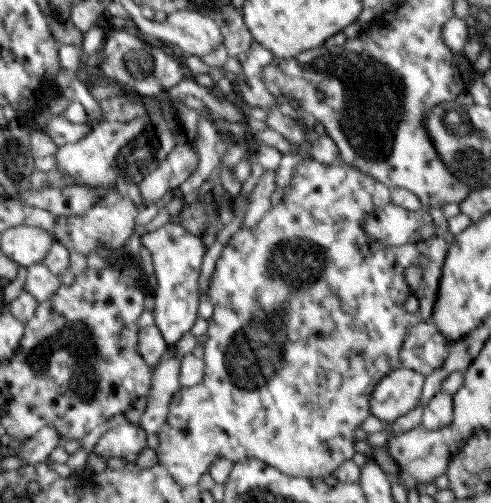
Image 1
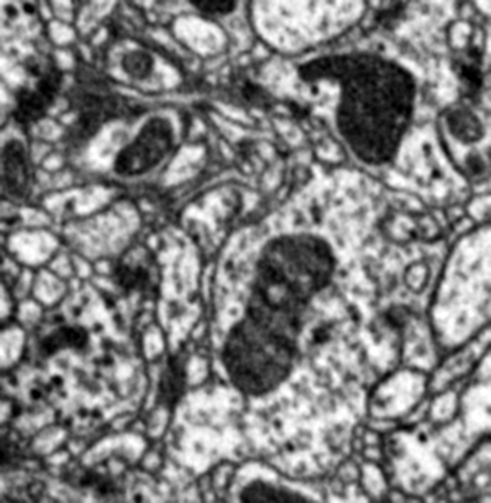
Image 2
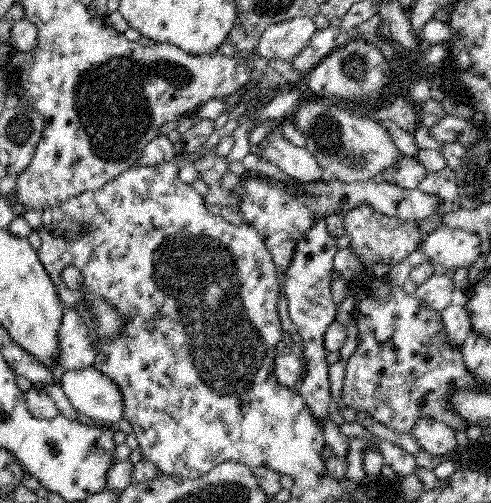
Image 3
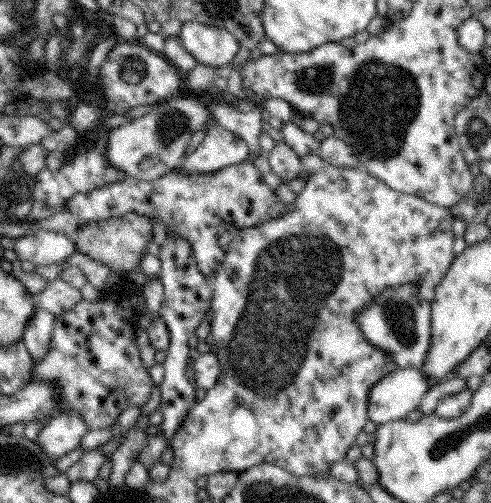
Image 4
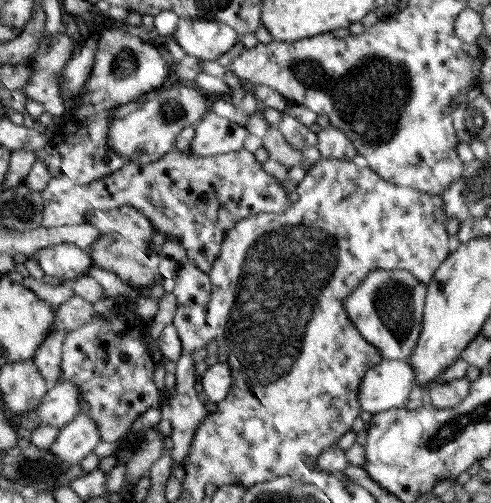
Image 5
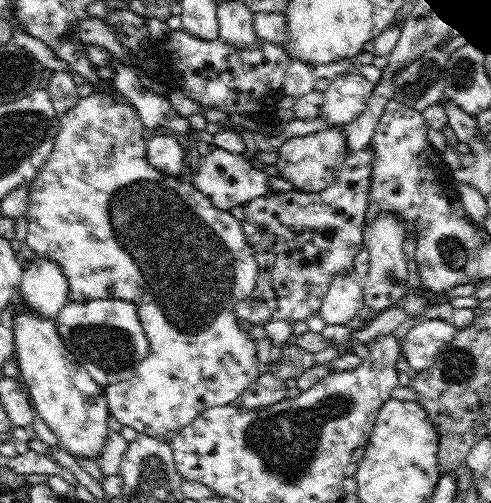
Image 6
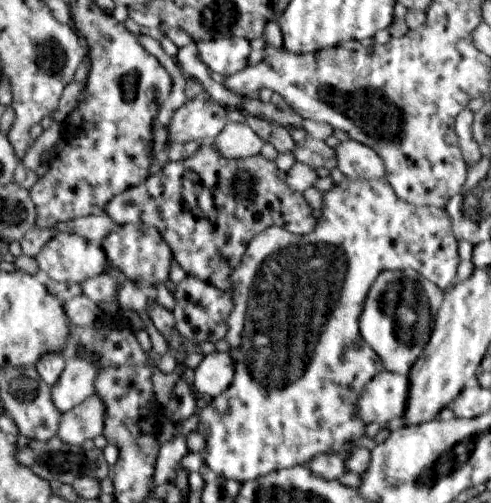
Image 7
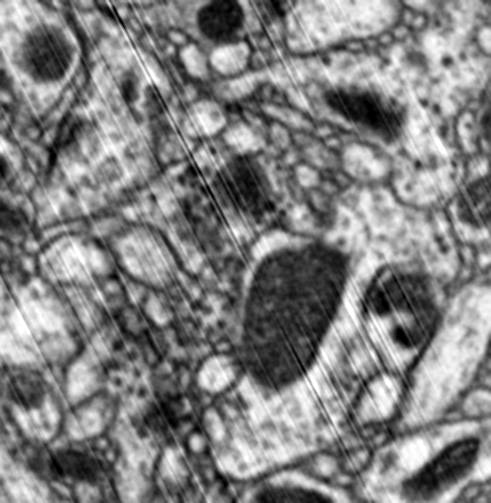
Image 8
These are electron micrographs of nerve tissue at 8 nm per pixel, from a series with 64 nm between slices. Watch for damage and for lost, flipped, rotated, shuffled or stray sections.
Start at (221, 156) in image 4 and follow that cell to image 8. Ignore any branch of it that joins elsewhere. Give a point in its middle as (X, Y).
(242, 138)

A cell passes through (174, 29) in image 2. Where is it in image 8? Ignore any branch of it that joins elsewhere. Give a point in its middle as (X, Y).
(233, 59)

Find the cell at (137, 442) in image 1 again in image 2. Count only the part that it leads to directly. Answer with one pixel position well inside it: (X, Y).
(133, 446)

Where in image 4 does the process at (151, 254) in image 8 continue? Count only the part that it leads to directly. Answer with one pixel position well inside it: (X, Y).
(119, 243)

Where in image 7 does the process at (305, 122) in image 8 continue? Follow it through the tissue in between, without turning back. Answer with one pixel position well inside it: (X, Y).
(190, 59)

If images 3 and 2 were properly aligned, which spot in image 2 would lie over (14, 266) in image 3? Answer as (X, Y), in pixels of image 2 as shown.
(476, 266)

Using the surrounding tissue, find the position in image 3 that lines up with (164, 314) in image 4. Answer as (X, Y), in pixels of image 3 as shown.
(326, 314)

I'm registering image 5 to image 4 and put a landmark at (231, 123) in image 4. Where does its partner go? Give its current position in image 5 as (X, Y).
(223, 112)

